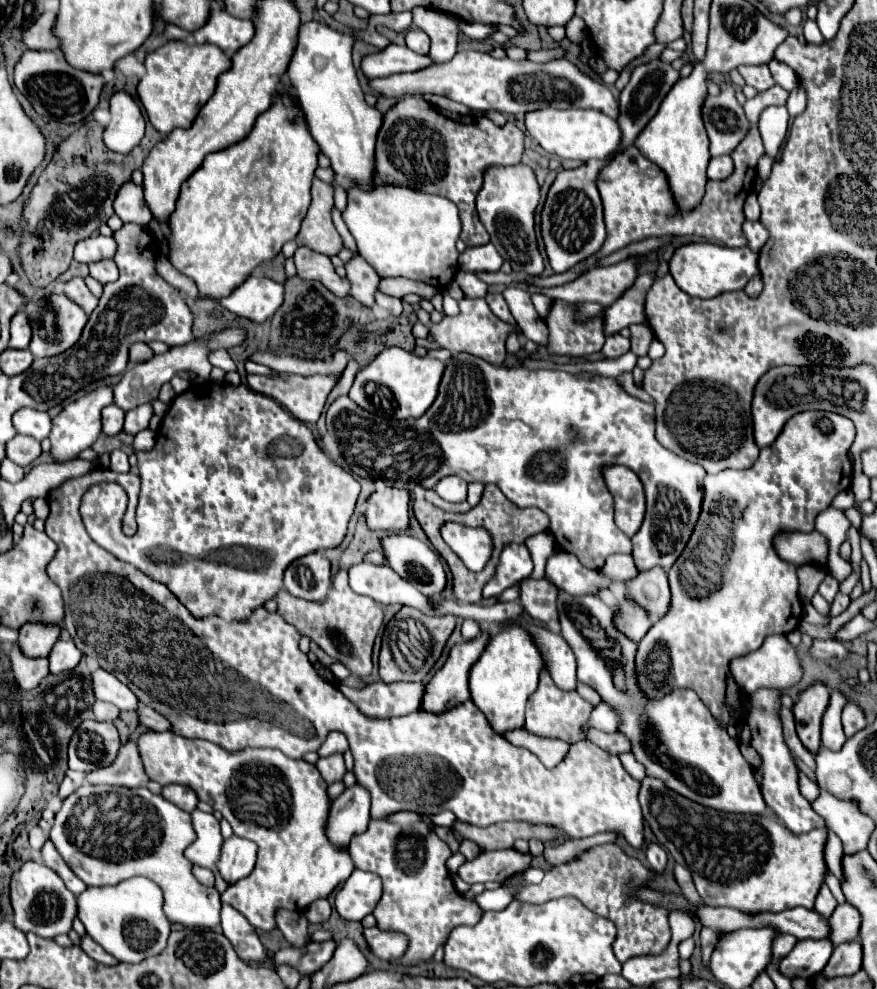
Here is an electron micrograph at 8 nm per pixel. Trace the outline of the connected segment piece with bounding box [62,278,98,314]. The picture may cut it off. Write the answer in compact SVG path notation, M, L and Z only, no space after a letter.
M82 278L68 280L62 288L62 294L66 294L66 298L70 298L74 304L78 304L86 314L90 314L98 306L98 298L92 296L92 292L88 290L88 286L84 284Z

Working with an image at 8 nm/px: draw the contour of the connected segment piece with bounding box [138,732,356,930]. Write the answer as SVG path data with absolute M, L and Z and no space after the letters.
M146 732L138 740L138 748L150 780L158 782L160 786L186 784L194 788L202 802L208 802L230 822L236 836L248 838L258 844L258 862L252 874L230 884L222 892L222 902L242 912L254 928L274 930L276 908L302 912L310 902L326 898L354 872L356 866L348 848L338 850L326 836L328 808L332 804L332 798L326 792L328 784L314 764L308 764L306 760L294 760L276 748L244 748L238 752L228 752L214 742L190 740L174 732Z

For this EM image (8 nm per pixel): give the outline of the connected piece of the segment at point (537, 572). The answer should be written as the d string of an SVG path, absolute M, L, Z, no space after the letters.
M535 535L531 536L525 541L525 545L528 548L533 563L534 570L530 575L530 578L539 580L545 577L546 560L556 551L556 543L554 540L548 542L543 539L543 536Z

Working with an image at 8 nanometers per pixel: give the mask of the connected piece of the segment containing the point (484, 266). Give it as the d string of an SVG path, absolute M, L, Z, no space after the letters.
M492 244L480 248L466 248L460 258L460 268L466 272L496 272L502 266L502 258Z

